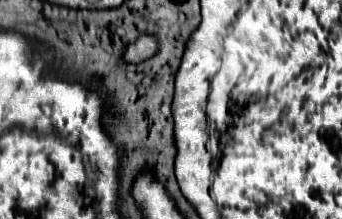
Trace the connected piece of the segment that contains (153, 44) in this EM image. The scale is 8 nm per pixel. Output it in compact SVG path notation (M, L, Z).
M143 34L143 36L139 36L139 40L135 40L133 44L127 46L125 60L143 62L143 60L151 58L151 54L155 54L155 50L159 50L159 38L153 34Z

